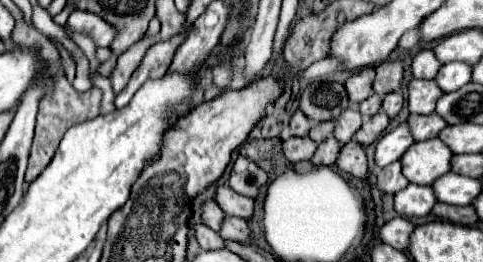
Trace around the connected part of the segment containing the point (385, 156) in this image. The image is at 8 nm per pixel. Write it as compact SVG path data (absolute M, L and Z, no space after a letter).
M407 124L397 126L395 130L387 132L375 146L375 164L379 168L385 168L387 164L399 160L405 150L411 146L411 132L407 128Z

